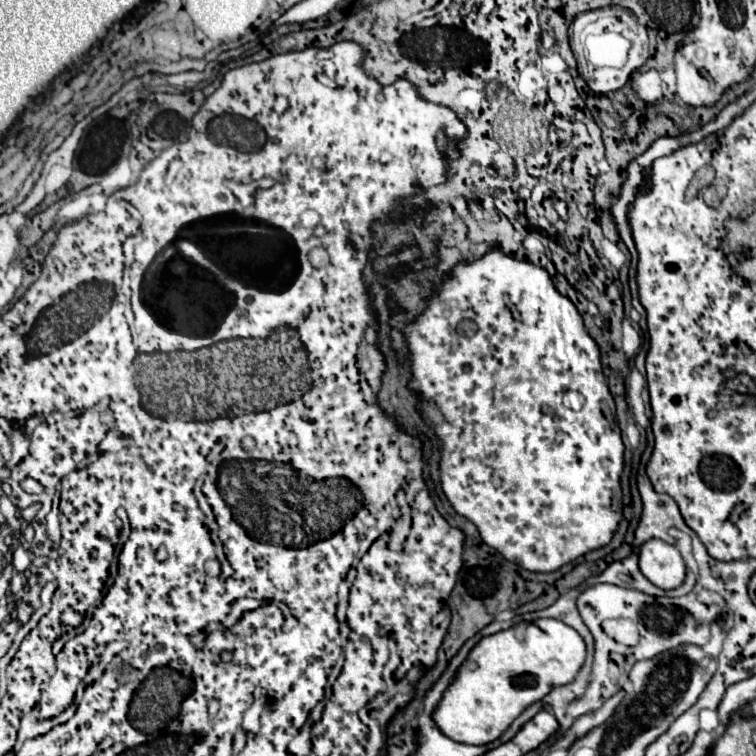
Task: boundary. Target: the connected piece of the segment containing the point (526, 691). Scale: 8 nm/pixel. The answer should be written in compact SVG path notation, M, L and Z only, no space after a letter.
M538 618L534 622L514 624L508 630L500 630L496 634L484 636L470 650L468 658L456 670L454 680L444 690L444 696L440 704L434 708L432 718L436 726L442 730L442 734L452 738L454 742L476 744L476 746L494 742L496 738L500 738L500 734L514 722L514 718L524 708L542 700L552 688L572 682L580 666L584 664L584 658L586 658L586 646L584 646L582 636L560 620Z

